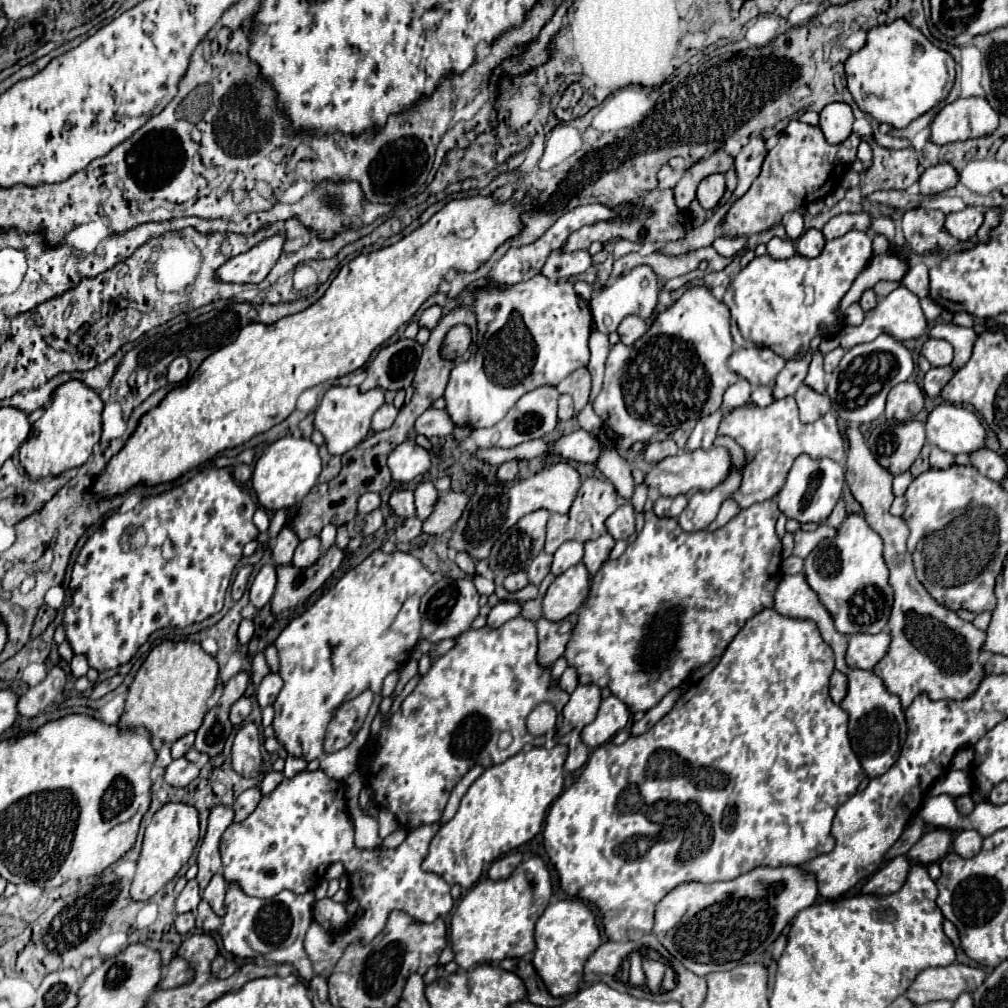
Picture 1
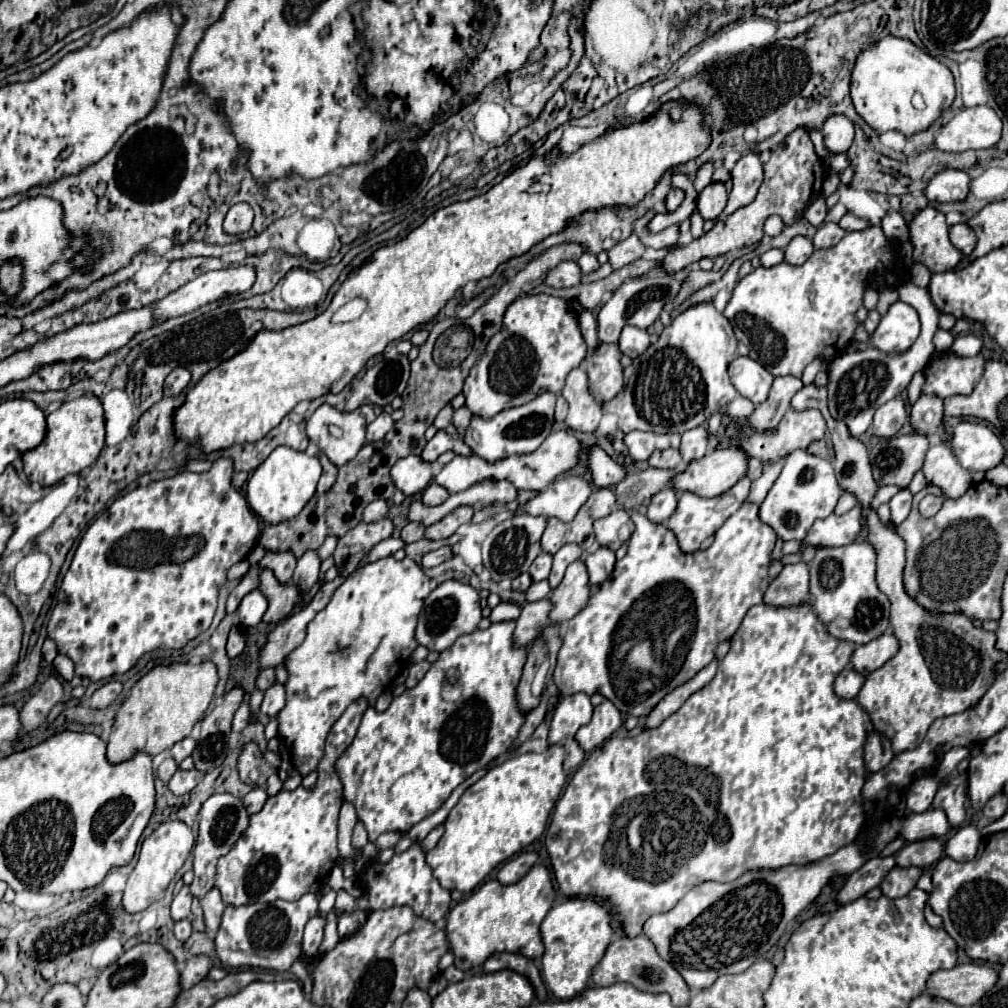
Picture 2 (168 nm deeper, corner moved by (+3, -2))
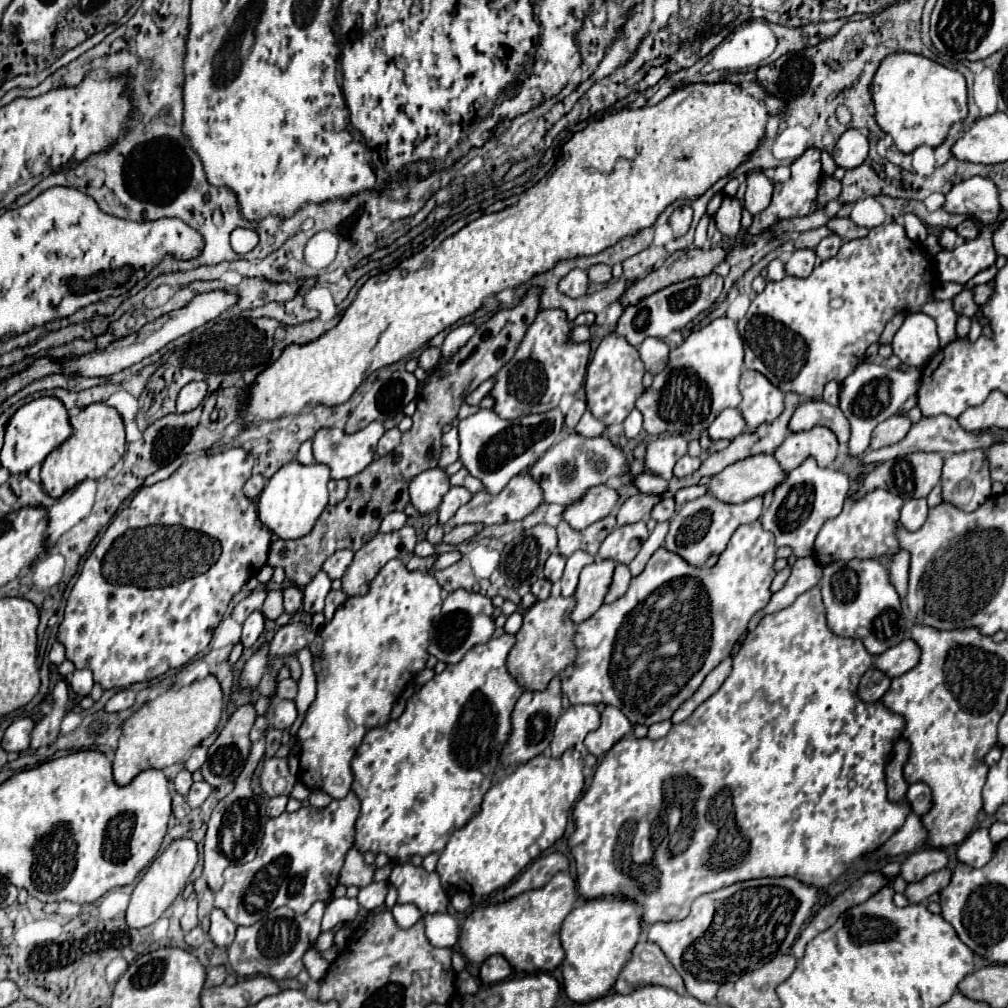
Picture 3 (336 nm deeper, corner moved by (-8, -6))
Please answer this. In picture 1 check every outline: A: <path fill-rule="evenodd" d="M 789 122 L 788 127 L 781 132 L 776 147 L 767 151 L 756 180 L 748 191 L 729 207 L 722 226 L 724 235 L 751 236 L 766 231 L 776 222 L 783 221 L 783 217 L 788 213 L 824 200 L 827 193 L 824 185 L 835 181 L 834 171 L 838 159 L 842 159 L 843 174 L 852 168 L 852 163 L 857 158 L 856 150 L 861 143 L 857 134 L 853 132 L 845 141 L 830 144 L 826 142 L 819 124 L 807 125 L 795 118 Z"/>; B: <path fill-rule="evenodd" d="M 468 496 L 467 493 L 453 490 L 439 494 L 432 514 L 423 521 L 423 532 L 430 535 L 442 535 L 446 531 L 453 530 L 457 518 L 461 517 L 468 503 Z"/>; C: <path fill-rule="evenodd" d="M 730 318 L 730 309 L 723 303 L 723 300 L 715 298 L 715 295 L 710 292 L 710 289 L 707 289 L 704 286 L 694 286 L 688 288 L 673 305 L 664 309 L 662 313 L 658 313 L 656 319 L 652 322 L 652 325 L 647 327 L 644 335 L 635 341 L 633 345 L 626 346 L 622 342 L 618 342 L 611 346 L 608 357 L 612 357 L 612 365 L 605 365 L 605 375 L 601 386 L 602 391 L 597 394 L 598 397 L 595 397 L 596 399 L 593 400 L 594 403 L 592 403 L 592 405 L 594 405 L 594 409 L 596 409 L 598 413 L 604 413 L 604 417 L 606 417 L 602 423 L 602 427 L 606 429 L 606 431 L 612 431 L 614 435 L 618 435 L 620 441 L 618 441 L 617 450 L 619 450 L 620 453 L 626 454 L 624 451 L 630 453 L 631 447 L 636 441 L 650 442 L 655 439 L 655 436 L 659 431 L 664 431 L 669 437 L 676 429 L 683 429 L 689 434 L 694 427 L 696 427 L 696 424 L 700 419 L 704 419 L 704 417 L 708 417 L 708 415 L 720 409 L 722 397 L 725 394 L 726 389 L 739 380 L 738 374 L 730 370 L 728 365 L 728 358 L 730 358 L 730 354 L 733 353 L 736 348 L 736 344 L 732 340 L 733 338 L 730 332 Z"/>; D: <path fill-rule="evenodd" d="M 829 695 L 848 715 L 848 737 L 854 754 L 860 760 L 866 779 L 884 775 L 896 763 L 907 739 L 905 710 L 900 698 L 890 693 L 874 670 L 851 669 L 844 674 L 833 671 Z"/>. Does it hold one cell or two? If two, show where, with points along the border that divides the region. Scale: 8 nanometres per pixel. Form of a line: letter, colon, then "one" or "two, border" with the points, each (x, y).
A: one
B: one
C: one
D: two, border (847, 674), (846, 691), (840, 703)

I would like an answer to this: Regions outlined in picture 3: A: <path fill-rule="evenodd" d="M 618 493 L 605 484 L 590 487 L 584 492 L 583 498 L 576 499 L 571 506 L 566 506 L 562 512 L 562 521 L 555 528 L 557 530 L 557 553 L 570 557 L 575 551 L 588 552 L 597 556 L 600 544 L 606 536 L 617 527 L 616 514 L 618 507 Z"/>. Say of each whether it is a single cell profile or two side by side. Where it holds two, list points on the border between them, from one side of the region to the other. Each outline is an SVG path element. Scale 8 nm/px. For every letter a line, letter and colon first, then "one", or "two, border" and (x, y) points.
A: two, border (615, 509), (581, 530), (576, 530), (563, 520)

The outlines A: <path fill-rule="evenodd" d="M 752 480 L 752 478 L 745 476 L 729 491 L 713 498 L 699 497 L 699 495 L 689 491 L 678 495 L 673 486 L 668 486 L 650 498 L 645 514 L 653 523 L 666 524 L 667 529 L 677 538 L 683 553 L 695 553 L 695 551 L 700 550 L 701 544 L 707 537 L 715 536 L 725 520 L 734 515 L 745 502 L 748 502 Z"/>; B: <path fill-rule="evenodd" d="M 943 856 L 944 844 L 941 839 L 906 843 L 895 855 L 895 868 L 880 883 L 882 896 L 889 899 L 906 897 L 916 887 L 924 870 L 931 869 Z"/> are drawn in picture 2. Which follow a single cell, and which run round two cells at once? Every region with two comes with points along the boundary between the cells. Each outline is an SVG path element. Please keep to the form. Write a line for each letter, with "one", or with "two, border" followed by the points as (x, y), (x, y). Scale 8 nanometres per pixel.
A: two, border (679, 495), (676, 507), (666, 519), (666, 523)
B: two, border (895, 866), (918, 866), (923, 870)

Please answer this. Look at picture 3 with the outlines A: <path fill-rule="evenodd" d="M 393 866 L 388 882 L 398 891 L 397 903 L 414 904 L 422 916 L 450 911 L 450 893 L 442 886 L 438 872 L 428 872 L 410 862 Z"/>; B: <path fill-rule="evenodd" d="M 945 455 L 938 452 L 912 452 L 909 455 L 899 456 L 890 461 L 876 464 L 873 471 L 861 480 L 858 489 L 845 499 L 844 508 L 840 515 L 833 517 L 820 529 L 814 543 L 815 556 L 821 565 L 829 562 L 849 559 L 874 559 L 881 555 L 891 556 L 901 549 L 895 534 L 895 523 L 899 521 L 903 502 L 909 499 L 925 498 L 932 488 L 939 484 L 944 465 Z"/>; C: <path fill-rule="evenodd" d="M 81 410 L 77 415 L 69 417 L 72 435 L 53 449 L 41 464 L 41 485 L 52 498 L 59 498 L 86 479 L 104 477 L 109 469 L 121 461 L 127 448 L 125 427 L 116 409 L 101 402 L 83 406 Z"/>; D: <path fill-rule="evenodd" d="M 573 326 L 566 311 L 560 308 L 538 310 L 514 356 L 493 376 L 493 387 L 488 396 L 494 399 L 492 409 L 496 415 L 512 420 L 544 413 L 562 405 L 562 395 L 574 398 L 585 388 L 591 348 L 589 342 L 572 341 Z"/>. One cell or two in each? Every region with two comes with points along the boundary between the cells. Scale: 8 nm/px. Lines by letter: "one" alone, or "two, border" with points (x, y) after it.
A: one
B: two, border (850, 495), (853, 499), (856, 499), (875, 488), (884, 488), (897, 494), (903, 501)
C: one
D: one

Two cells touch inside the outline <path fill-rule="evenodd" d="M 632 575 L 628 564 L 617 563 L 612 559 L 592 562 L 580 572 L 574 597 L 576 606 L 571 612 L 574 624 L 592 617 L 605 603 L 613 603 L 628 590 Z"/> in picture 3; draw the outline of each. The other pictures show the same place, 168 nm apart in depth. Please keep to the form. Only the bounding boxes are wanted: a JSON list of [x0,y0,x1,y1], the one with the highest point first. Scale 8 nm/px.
[[571,559,617,624],[605,563,631,603]]

